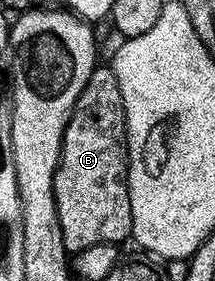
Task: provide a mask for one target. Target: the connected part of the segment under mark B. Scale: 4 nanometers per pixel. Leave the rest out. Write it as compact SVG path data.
M99 65L96 66L95 71L92 73L92 76L89 77L89 81L86 82L84 89L81 91L81 95L77 97L76 105L74 109L71 111L71 116L68 119L68 124L64 127L64 135L63 135L63 148L60 153L60 161L56 167L55 180L53 181L52 193L55 196L56 207L57 207L57 217L60 218L61 225L61 237L64 238L64 245L66 250L71 253L78 253L84 251L85 249L89 249L89 245L101 245L102 243L114 243L116 245L122 244L122 239L125 240L130 236L131 233L131 202L129 201L129 189L127 188L127 165L129 162L129 148L127 145L127 114L125 113L125 101L121 97L121 85L117 85L117 77L115 76L114 71L111 70L110 66L107 65Z

